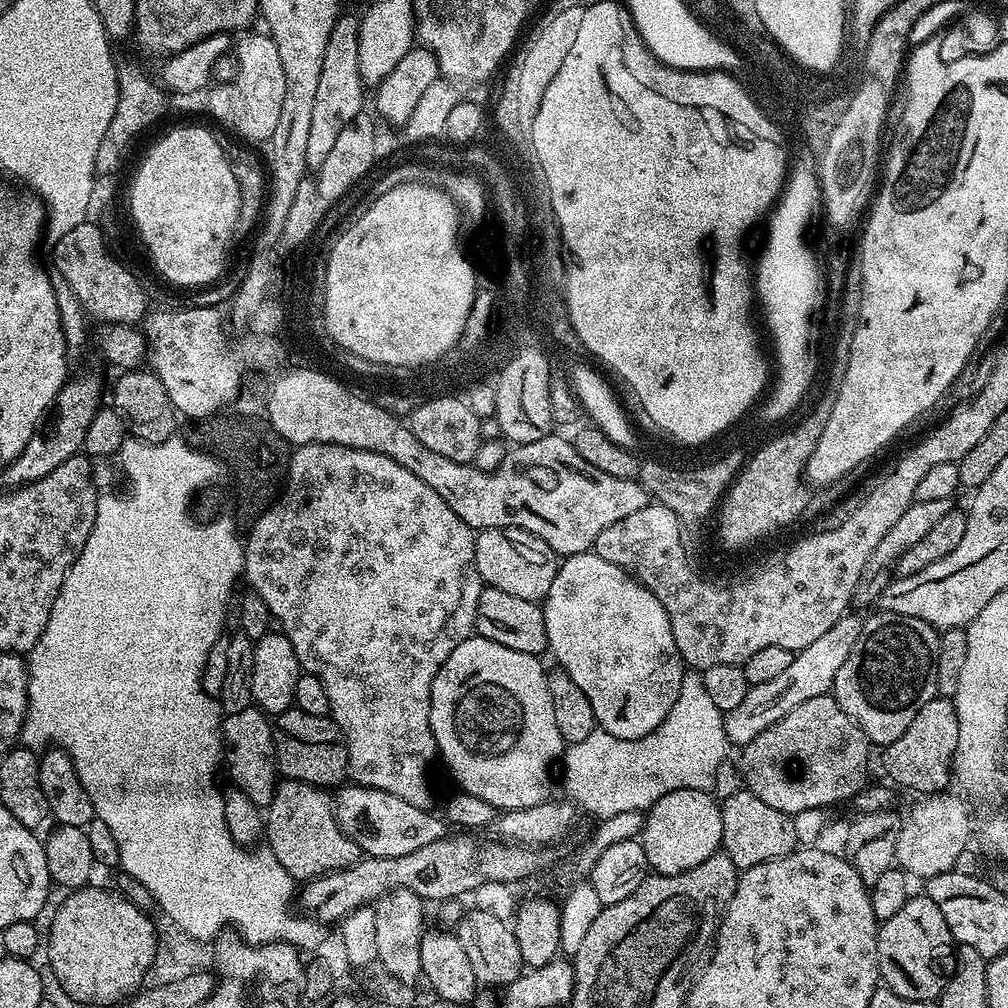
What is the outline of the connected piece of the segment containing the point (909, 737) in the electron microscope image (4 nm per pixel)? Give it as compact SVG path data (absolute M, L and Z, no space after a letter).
M938 694L930 702L926 702L926 706L918 710L918 714L914 714L914 719L910 726L906 726L902 738L883 749L884 772L897 789L920 792L916 794L940 794L952 780L952 763L957 750L958 710L949 697Z

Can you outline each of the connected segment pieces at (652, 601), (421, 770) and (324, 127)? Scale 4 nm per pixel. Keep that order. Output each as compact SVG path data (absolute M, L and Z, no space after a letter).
M589 550L559 561L550 594L544 597L542 607L551 655L556 655L555 663L570 674L582 694L590 698L597 725L614 734L614 738L623 740L637 740L653 732L666 714L670 714L678 690L682 690L686 671L662 602L658 602L658 598L654 598L654 594L650 594L650 590L639 584L625 568L614 566L614 562L606 562L606 558Z
M301 444L291 453L286 471L286 483L283 485L278 499L269 504L267 510L261 516L256 517L247 533L246 543L244 544L243 575L246 580L248 576L249 582L252 583L249 584L251 591L258 593L262 602L266 602L266 606L272 611L272 619L278 625L279 631L283 632L290 642L290 646L294 646L294 654L298 654L301 669L304 672L314 674L322 682L322 686L326 686L326 694L330 698L331 718L342 730L344 741L348 747L348 771L351 779L364 788L386 790L386 794L394 794L394 798L402 798L402 802L410 802L410 806L427 809L429 807L428 803L432 800L432 792L428 789L428 771L431 770L432 763L437 763L438 760L436 739L430 730L430 690L434 686L434 678L438 674L438 670L442 670L442 662L446 662L446 658L450 658L450 654L454 654L454 646L458 646L466 637L473 635L476 627L476 611L478 610L478 598L480 597L482 581L476 569L476 538L473 529L469 528L466 522L462 522L462 518L458 518L458 514L454 514L454 510L450 510L450 506L446 506L446 502L442 502L442 498L438 498L438 494L434 494L434 490L430 490L430 486L426 486L426 482L422 482L422 478L410 474L410 470L406 470L406 466L394 462L394 458L386 458L386 454L378 454L370 450L354 450L350 446Z
M341 14L336 20L334 30L330 30L330 42L326 42L326 58L322 58L322 75L318 81L318 91L312 111L310 134L306 145L306 162L309 169L315 170L326 162L334 141L342 130L359 112L365 111L364 91L366 85L358 66L358 42L360 41L360 22L354 15Z

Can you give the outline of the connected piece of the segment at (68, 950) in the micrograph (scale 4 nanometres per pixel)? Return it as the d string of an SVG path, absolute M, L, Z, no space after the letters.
M85 886L69 891L65 900L61 902L56 908L56 913L52 916L52 925L49 926L48 932L46 928L46 945L50 952L50 962L53 964L54 974L57 975L58 982L65 988L66 994L70 998L79 998L86 1002L106 1002L112 1000L118 1002L119 1000L127 1001L131 997L129 988L134 987L134 981L140 980L140 972L146 971L148 960L155 955L157 925L154 923L153 917L149 913L143 912L134 906L127 897L120 894L116 890L107 892L104 888L92 888L93 886Z

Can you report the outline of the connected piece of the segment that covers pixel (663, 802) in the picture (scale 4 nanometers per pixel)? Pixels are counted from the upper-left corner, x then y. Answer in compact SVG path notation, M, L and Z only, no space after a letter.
M674 790L648 809L644 817L644 829L638 837L642 850L646 850L646 862L657 876L682 874L694 870L706 862L715 852L721 851L722 814L721 805L708 790Z

